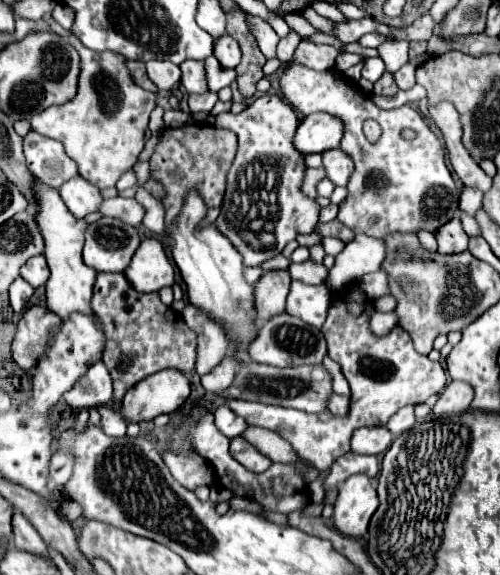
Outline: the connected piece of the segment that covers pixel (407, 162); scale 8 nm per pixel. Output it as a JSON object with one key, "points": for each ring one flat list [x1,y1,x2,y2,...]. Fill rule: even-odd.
{"points":[[292,63,282,75,280,87,288,103,302,115,326,111,344,121,344,139,340,149,354,159,356,169,350,177,348,197,340,205,338,219,354,233,382,239,394,231,436,231,454,217,458,211,458,189,446,167,445,147,431,129,430,122,433,121,428,113,427,97,398,109,382,111,372,103,368,93,358,89,358,85,346,77,328,71,318,73,298,63],[370,117,382,127,382,137,374,145,362,133,364,121],[406,127,416,129,418,137,412,141,402,139,400,131]]}

